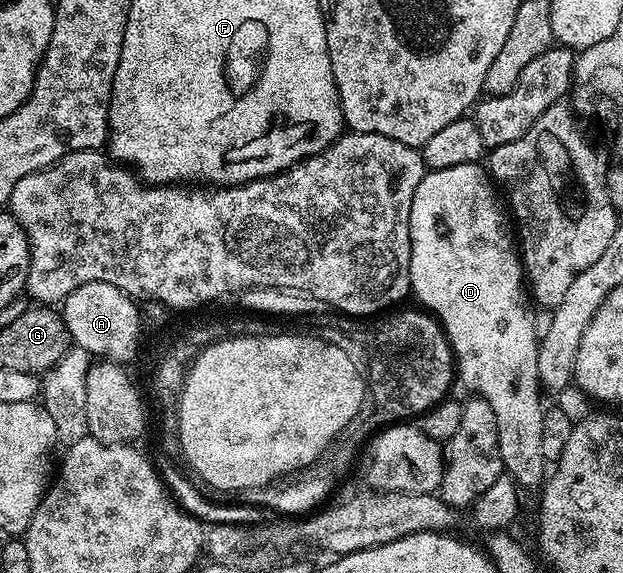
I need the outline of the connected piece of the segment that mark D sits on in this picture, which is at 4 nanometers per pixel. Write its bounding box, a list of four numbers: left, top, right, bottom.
[410,162,546,487]

